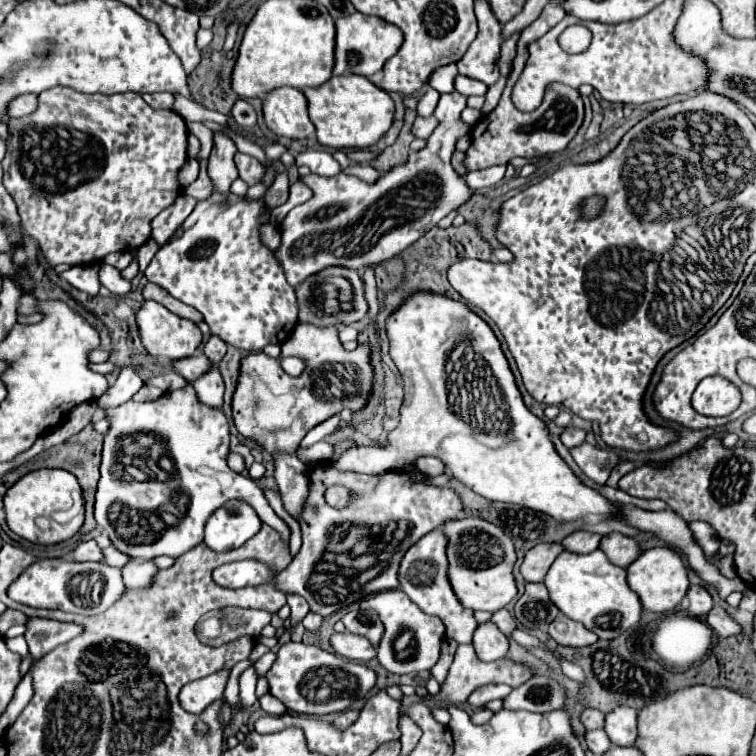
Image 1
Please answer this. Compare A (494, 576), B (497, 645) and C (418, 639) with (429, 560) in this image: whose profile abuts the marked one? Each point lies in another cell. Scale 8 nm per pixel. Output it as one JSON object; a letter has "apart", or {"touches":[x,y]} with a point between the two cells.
{"A":{"touches":[447,575]},"B":{"touches":[473,633]},"C":{"touches":[425,611]}}

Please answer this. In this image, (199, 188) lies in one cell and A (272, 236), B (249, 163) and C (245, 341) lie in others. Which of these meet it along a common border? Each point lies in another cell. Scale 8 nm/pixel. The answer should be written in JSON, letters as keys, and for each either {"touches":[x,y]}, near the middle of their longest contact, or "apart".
{"A":"apart","B":"apart","C":{"touches":[206,198]}}

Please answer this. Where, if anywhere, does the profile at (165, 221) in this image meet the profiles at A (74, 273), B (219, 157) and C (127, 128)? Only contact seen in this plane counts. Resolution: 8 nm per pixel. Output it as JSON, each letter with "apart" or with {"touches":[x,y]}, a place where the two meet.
{"A":"apart","B":"apart","C":{"touches":[160,212]}}

